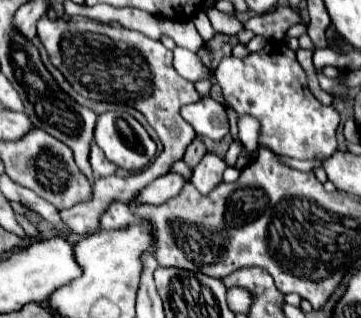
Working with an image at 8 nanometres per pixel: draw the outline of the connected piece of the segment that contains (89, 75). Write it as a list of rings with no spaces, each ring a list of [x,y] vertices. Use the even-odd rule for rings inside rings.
[[[41,17],[41,21],[37,23],[37,35],[39,39],[43,41],[49,57],[51,57],[51,63],[67,77],[67,81],[73,85],[73,89],[77,93],[81,93],[83,97],[89,97],[89,99],[95,99],[95,101],[111,101],[111,103],[125,103],[125,105],[131,105],[135,109],[139,109],[145,119],[149,121],[149,125],[157,131],[165,151],[159,155],[159,159],[153,161],[153,165],[149,165],[145,171],[141,173],[131,173],[127,177],[119,177],[119,175],[113,175],[113,177],[103,177],[103,179],[97,179],[93,183],[93,199],[87,201],[85,205],[75,205],[73,209],[65,209],[61,211],[61,219],[79,235],[93,235],[101,229],[101,213],[105,213],[105,209],[109,209],[109,205],[113,201],[123,201],[125,205],[131,205],[131,201],[151,183],[155,181],[157,177],[165,175],[171,165],[175,161],[179,161],[183,155],[185,155],[185,149],[187,145],[193,141],[195,137],[195,131],[191,125],[187,125],[187,121],[183,121],[179,109],[187,103],[195,103],[199,101],[199,95],[193,87],[191,81],[185,81],[183,77],[177,75],[177,71],[173,69],[173,53],[161,43],[161,41],[153,41],[149,37],[145,37],[143,33],[139,31],[131,31],[131,29],[125,29],[125,27],[111,27],[111,25],[101,25],[101,23],[95,23],[95,21],[89,21],[89,19],[83,19],[83,21],[67,21],[67,19],[57,19],[57,21],[51,21],[49,17]]]

